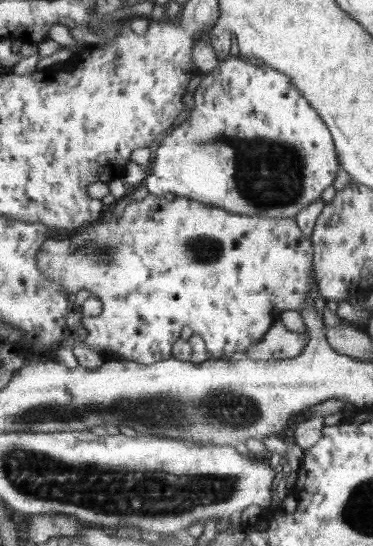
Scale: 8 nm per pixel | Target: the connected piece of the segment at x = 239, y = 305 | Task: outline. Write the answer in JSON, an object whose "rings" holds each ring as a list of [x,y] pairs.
{"rings":[[[149,193],[139,202],[129,203],[121,216],[114,217],[111,209],[99,223],[90,224],[79,231],[71,233],[67,239],[56,239],[52,235],[42,245],[37,254],[40,270],[50,280],[61,284],[63,291],[70,295],[87,290],[102,302],[102,312],[98,316],[85,316],[81,323],[87,330],[85,346],[96,351],[100,356],[110,359],[122,359],[143,364],[154,364],[173,357],[174,343],[187,325],[193,334],[199,334],[205,341],[211,359],[228,359],[233,353],[246,353],[250,347],[257,345],[268,334],[271,325],[280,319],[284,311],[302,311],[312,293],[312,271],[315,267],[315,246],[295,218],[261,218],[253,215],[235,214],[225,208],[201,203],[189,197],[175,196],[172,201]]]}

